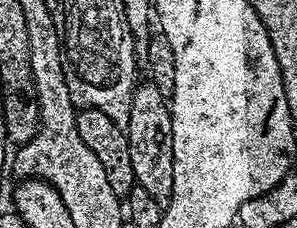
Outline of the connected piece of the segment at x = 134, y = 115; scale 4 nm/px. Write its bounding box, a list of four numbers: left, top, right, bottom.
[128,81,174,205]

